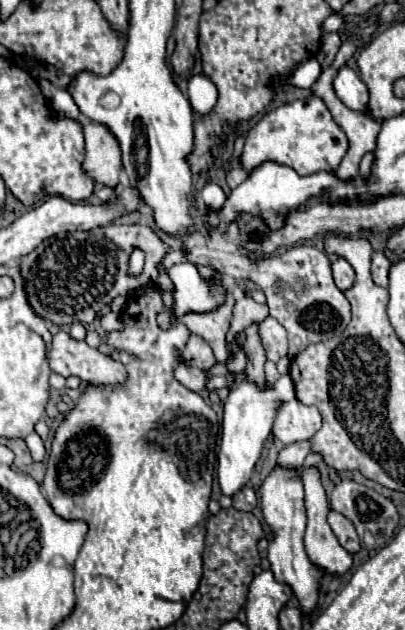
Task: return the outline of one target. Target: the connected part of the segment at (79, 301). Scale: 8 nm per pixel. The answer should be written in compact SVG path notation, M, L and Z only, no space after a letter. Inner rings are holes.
M99 226L89 232L61 234L43 240L33 252L19 260L19 272L25 282L25 296L37 316L57 326L69 326L75 322L93 322L105 306L117 296L129 296L137 288L157 282L157 264L167 252L157 234L147 226ZM139 248L145 252L143 272L133 276L127 272L131 252Z

